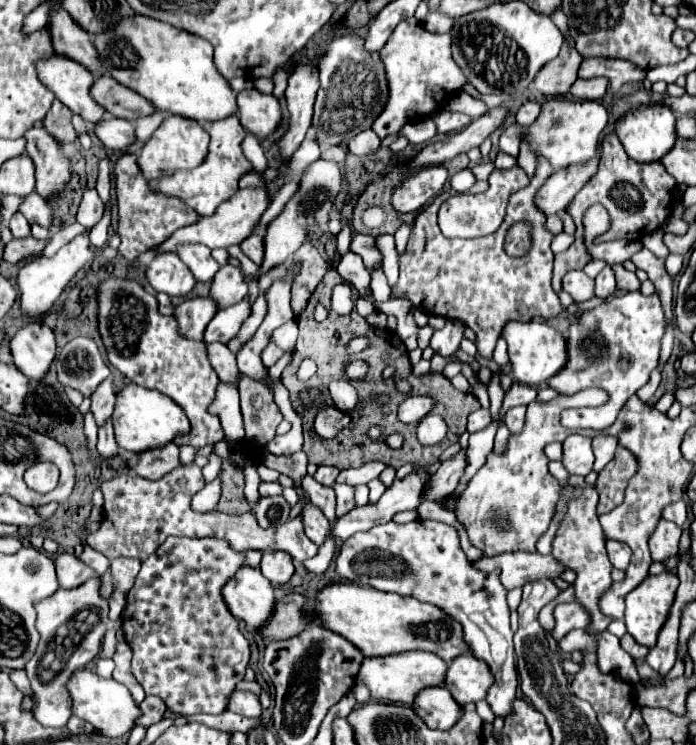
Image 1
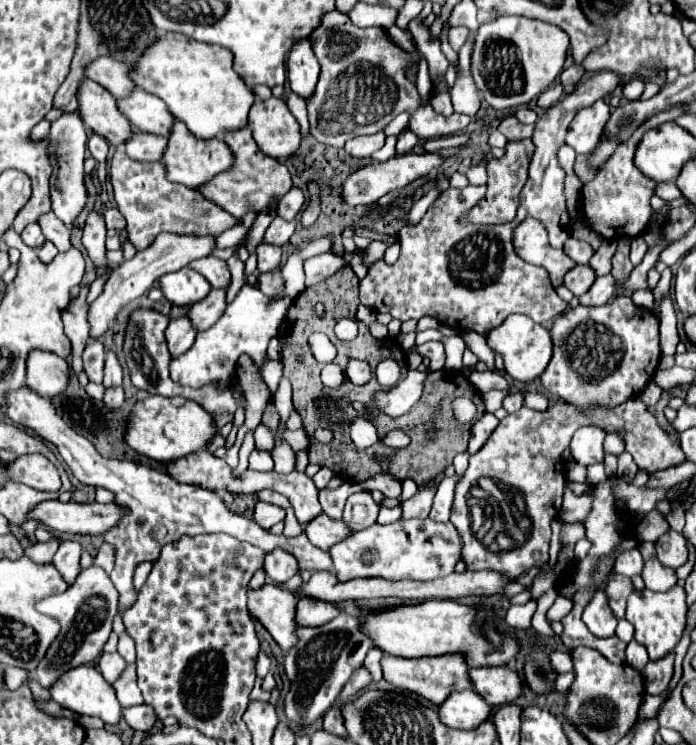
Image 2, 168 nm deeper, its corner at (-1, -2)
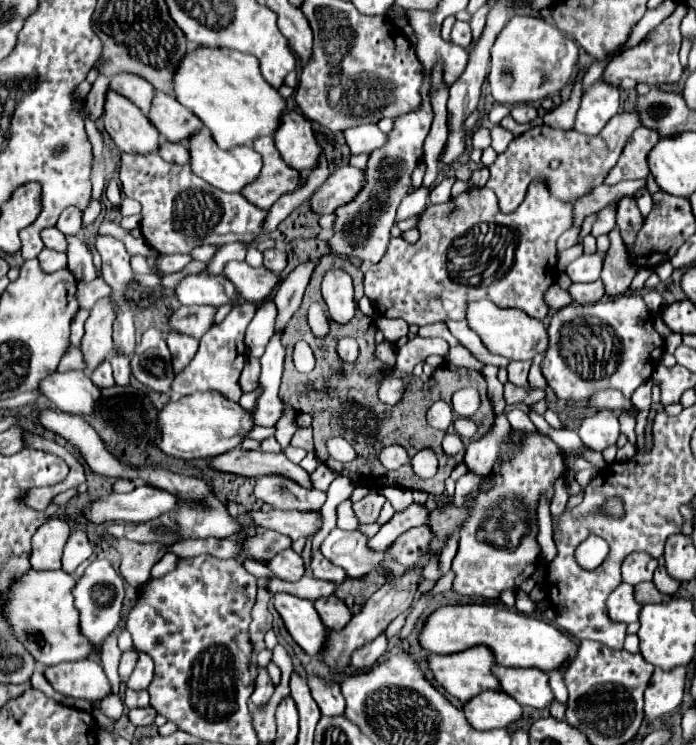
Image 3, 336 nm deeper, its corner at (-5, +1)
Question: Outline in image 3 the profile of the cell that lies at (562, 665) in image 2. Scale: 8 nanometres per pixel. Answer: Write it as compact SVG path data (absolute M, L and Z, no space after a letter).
M553 670L549 672L549 685L555 695L555 699L562 703L567 704L568 690L563 679L565 670Z

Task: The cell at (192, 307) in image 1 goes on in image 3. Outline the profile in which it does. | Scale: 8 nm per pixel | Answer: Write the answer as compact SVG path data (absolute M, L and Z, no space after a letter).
M172 330L168 334L168 348L172 352L172 362L174 362L176 372L180 372L198 352L198 340L194 336L186 336Z

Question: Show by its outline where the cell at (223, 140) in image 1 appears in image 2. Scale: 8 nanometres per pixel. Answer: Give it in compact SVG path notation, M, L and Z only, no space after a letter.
M248 127L238 129L238 131L228 131L224 135L224 141L230 145L232 153L236 155L236 163L232 169L216 175L210 183L206 183L200 189L210 201L218 203L222 209L232 213L234 217L242 217L248 211L260 213L268 205L280 201L292 189L292 177L290 177L288 167L280 163L278 159L272 159L266 153L262 153Z

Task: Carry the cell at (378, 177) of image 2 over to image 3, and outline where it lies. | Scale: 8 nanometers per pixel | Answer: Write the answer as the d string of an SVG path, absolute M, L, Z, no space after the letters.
M342 166L330 174L324 186L312 196L312 210L316 214L332 214L342 204L348 204L364 188L364 170Z

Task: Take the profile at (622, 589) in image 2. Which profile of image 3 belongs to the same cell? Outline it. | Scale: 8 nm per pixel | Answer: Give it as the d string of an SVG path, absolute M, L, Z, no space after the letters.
M642 582L634 586L634 598L638 600L638 604L650 604L650 602L662 602L664 598L670 598L670 596L658 592L658 588L652 582Z

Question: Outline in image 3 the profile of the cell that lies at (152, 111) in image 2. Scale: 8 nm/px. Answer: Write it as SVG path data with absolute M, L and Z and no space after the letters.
M154 92L148 118L168 142L182 142L190 132L202 128L202 122L188 108L164 92Z

